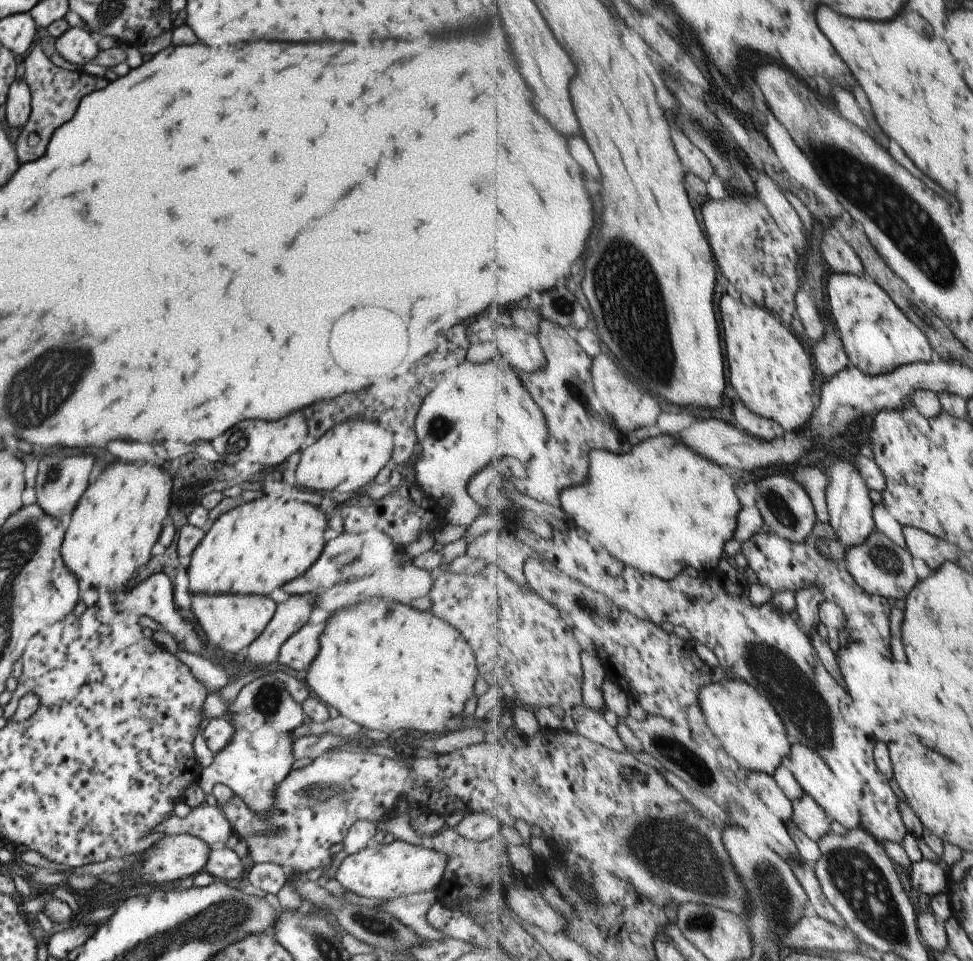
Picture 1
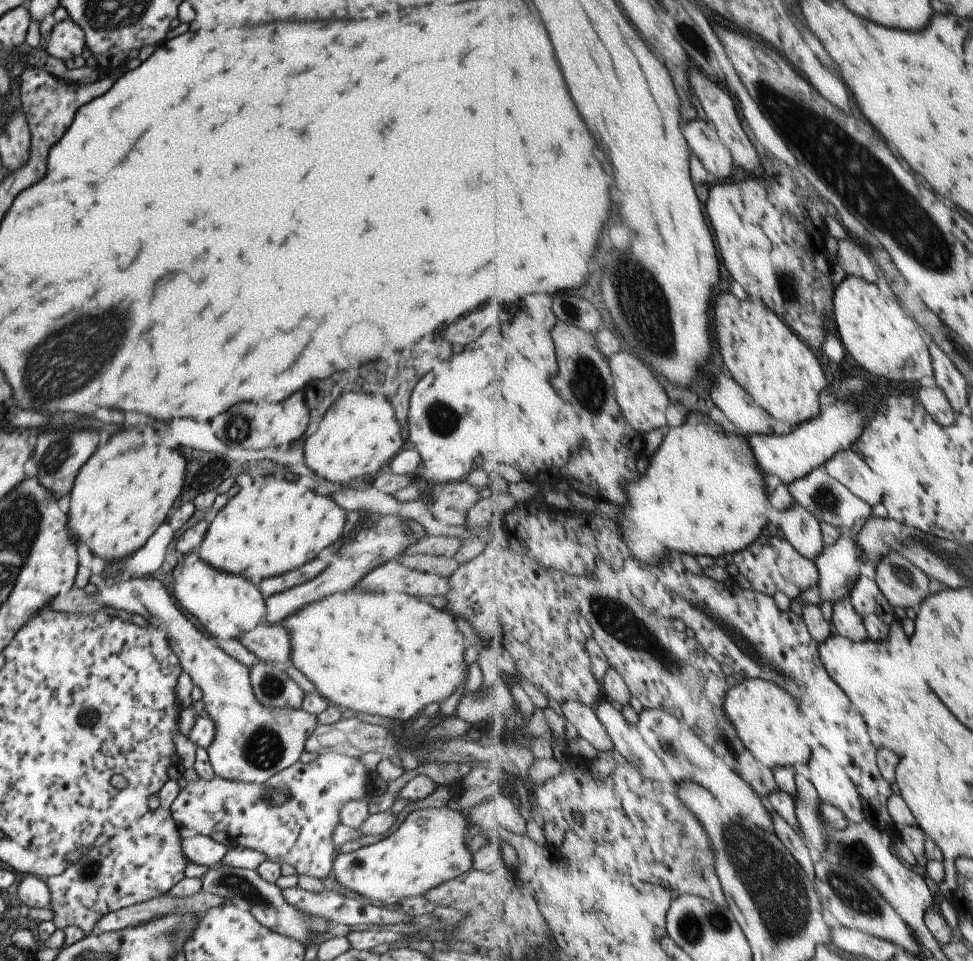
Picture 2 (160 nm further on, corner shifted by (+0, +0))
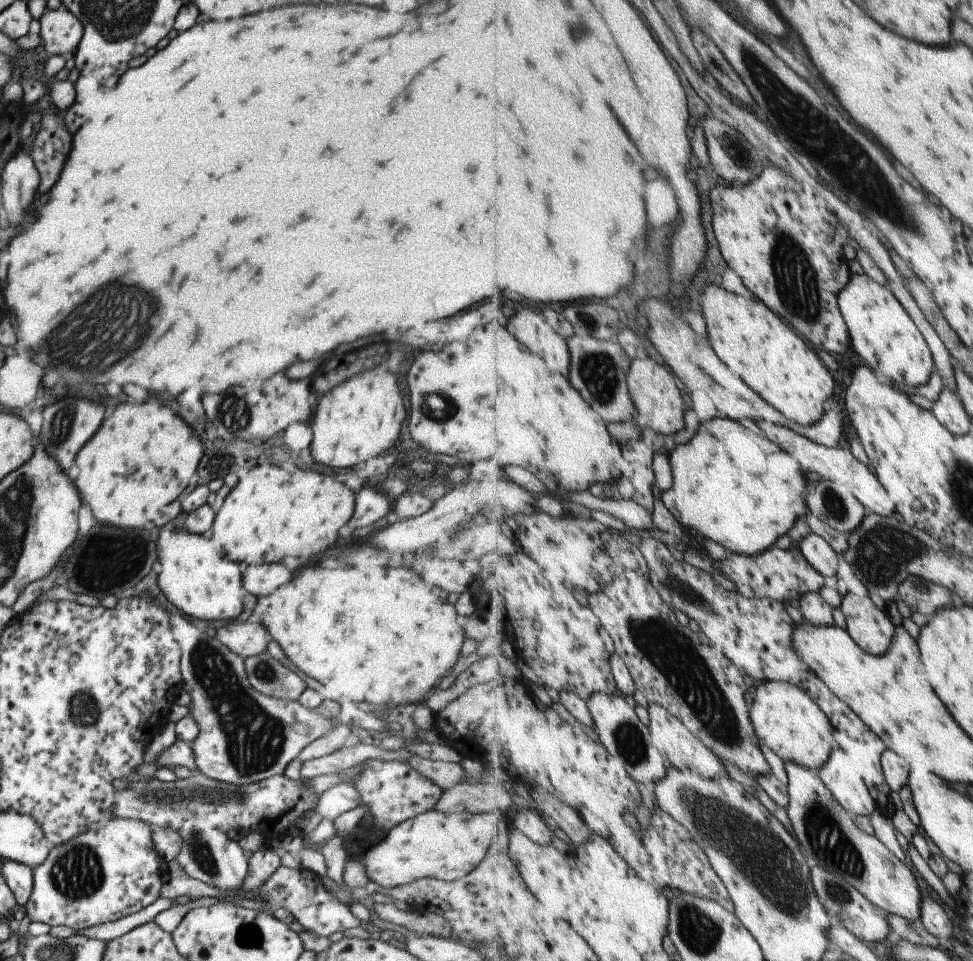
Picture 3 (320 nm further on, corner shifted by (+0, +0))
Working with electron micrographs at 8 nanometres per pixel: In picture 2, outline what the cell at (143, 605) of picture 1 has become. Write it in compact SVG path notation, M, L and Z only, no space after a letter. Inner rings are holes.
M133 578L109 586L100 584L93 595L72 586L67 594L55 596L46 604L49 606L45 606L45 611L63 614L103 612L105 608L137 614L164 635L181 664L181 671L191 678L193 687L201 690L203 711L215 724L215 736L205 750L214 776L259 784L299 761L307 736L316 728L316 716L301 708L263 708L259 705L252 694L248 669L225 654L187 620L165 584L151 578Z

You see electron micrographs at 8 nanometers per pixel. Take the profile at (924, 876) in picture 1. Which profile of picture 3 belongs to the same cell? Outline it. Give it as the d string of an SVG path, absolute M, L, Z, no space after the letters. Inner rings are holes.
M785 763L788 774L789 805L786 806L793 829L797 832L806 857L835 876L853 884L867 900L887 914L901 916L911 922L921 921L923 896L910 866L899 860L877 836L863 832L855 818L835 800L831 790L823 784L818 772L808 767Z

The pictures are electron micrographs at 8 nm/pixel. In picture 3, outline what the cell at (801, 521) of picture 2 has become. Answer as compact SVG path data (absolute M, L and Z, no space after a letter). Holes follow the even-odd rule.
M810 531L799 540L797 546L810 564L822 576L834 576L839 570L839 556L819 534Z

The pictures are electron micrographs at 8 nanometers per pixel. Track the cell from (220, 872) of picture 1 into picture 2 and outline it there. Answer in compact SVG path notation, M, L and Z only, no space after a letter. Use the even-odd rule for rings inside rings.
M181 829L179 834L181 834L183 856L194 864L209 868L211 864L217 864L222 860L227 851L226 846L214 842L207 835L187 833L184 829Z

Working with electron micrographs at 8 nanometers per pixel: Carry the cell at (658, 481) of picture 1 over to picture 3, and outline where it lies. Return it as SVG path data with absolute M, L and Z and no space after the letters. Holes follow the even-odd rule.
M718 416L712 421L701 422L695 436L686 444L677 444L668 457L672 479L662 502L681 525L721 542L727 553L747 558L763 553L774 547L783 534L787 535L799 516L805 518L809 512L807 496L811 484L807 470L766 435L761 436L735 420Z

